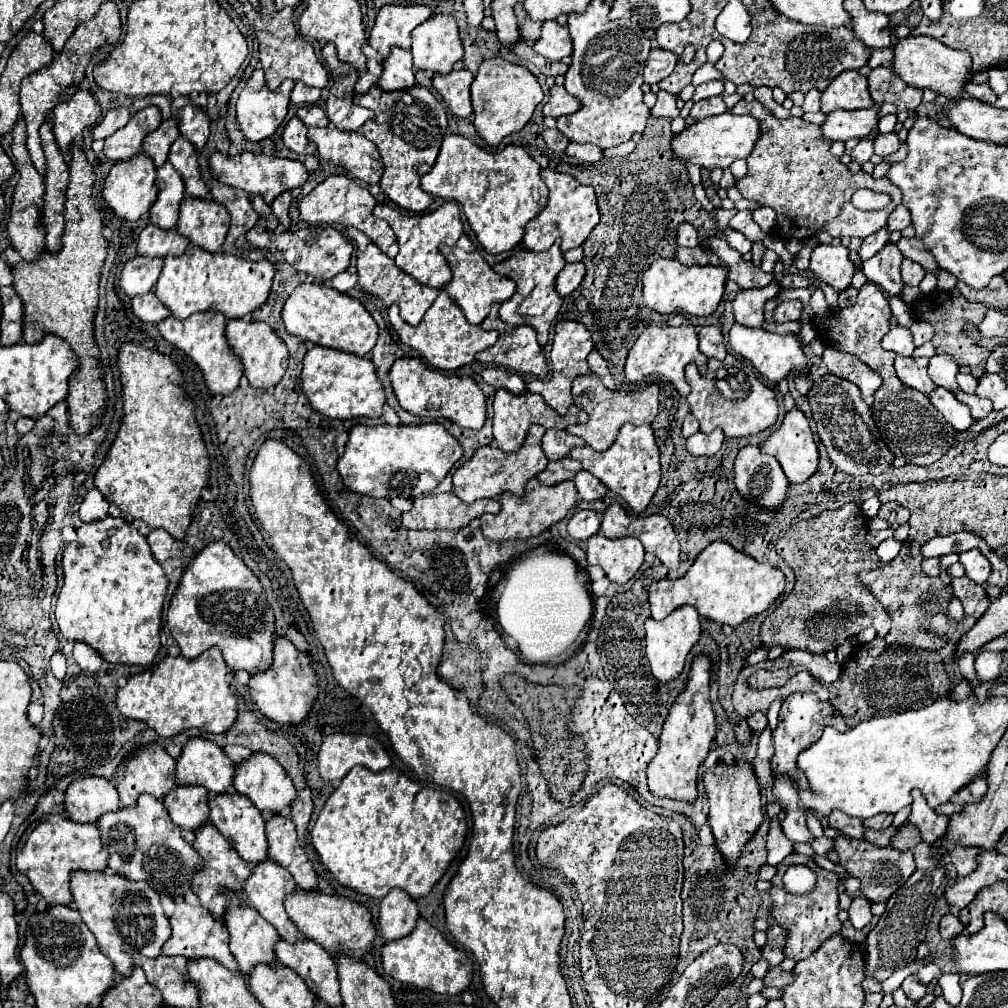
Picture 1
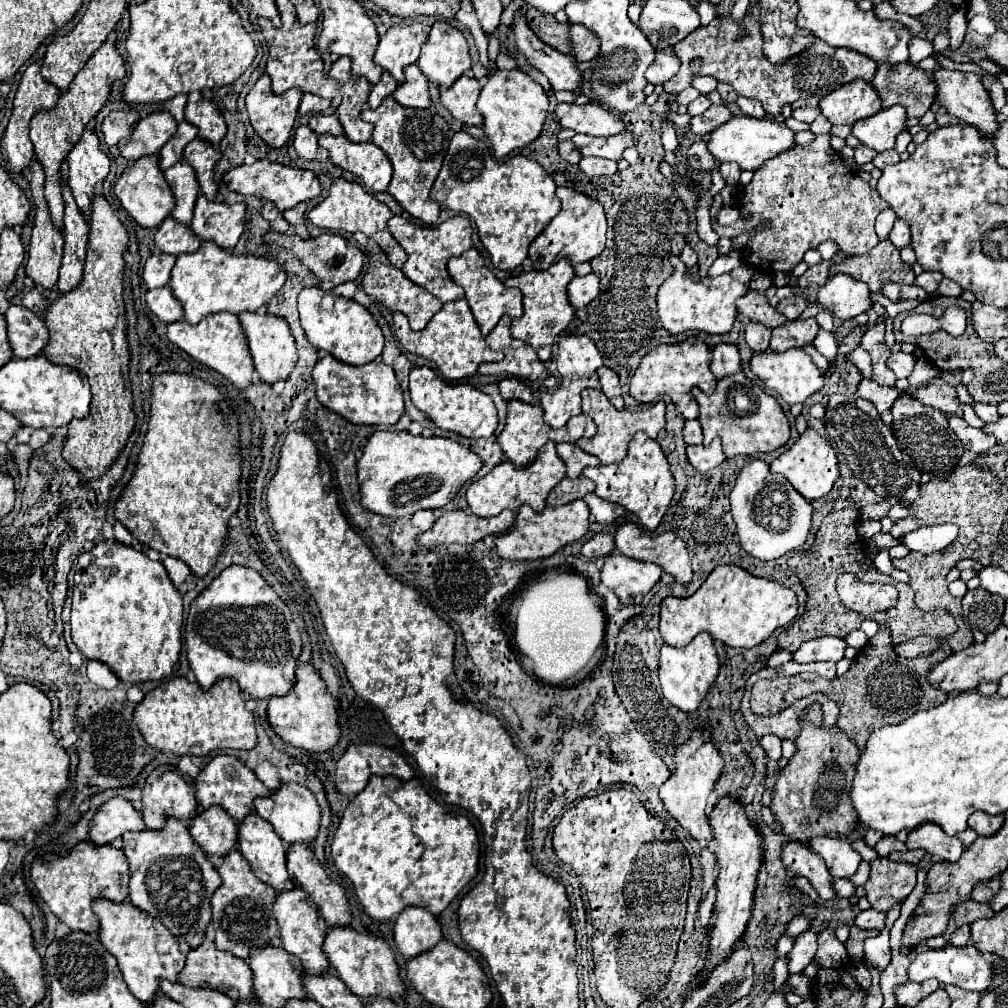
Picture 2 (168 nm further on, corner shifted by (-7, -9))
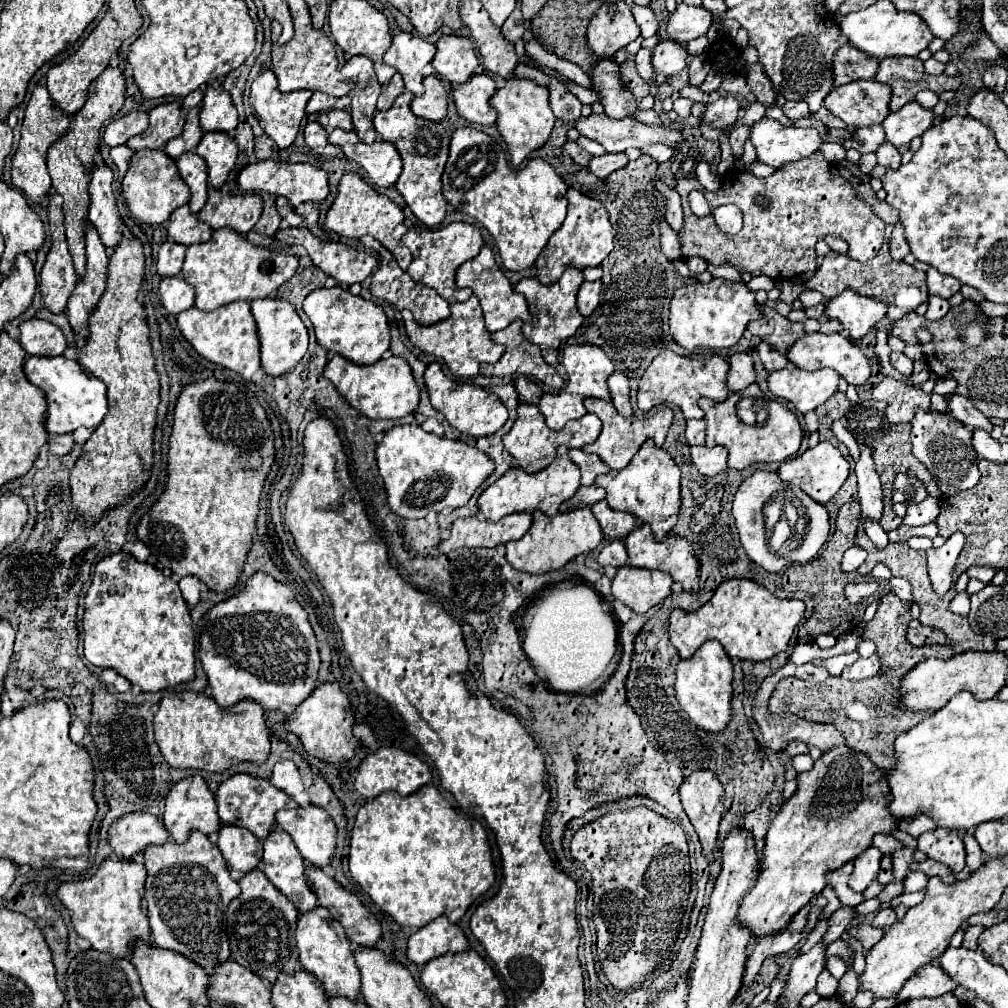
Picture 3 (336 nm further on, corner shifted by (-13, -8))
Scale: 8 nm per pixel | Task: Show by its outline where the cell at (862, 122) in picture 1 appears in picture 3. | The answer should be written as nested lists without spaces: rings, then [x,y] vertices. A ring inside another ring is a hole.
[[[908,102],[898,112],[890,112],[882,122],[886,140],[896,148],[910,144],[912,138],[922,136],[932,126],[934,118],[936,114],[932,110],[924,110],[918,102]]]

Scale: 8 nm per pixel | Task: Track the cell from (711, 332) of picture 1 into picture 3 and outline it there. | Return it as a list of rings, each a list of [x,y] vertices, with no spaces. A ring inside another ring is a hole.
[[[736,352],[730,356],[728,362],[730,362],[730,370],[728,370],[726,384],[732,392],[744,390],[748,384],[754,382],[756,374],[754,374],[754,364],[748,352]]]

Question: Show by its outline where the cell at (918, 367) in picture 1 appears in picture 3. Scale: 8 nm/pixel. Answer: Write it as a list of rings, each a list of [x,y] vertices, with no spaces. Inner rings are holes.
[[[960,394],[948,396],[948,412],[956,420],[960,420],[966,428],[982,428],[986,432],[992,430],[992,424],[988,422],[988,418],[982,412],[978,412],[972,406],[972,402],[968,402],[968,398],[964,398]]]

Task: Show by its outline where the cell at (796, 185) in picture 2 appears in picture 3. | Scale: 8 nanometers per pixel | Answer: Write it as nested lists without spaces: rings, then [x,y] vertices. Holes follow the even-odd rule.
[[[818,150],[816,154],[810,154],[808,158],[802,158],[800,162],[788,162],[788,166],[780,166],[772,176],[760,180],[756,178],[752,172],[738,172],[730,170],[724,176],[724,184],[722,188],[714,194],[704,190],[704,186],[696,180],[694,174],[690,176],[682,176],[676,182],[676,192],[682,198],[682,208],[684,208],[684,230],[680,234],[680,244],[682,244],[682,256],[690,258],[690,256],[700,256],[712,264],[722,264],[722,262],[732,262],[738,268],[744,268],[746,272],[754,272],[760,270],[762,274],[778,280],[778,278],[794,278],[794,276],[802,276],[806,272],[816,270],[816,252],[814,252],[814,244],[818,242],[818,238],[826,238],[826,236],[836,236],[836,238],[844,238],[848,242],[848,256],[864,262],[870,260],[878,254],[878,250],[882,248],[884,242],[884,222],[880,216],[874,214],[874,208],[856,194],[856,190],[852,188],[852,184],[842,178],[842,174],[838,172],[838,166],[828,162],[822,152]],[[692,190],[700,190],[708,204],[712,208],[718,208],[722,204],[736,204],[742,210],[744,216],[744,226],[742,230],[734,236],[734,238],[726,238],[716,222],[714,216],[696,216],[690,206],[688,206],[688,194]],[[756,196],[764,196],[768,200],[768,206],[758,206],[756,204]]]

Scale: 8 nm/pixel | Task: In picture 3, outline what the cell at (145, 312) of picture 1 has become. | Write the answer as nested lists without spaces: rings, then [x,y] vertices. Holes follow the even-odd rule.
[[[180,276],[162,278],[160,296],[168,314],[180,314],[194,306],[194,288],[186,284]]]

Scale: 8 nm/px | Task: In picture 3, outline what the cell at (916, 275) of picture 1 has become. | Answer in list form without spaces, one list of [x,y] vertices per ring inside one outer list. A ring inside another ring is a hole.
[[[930,268],[926,272],[926,282],[928,282],[928,294],[936,294],[940,298],[950,298],[960,290],[960,282],[948,274],[940,274],[936,268]]]

